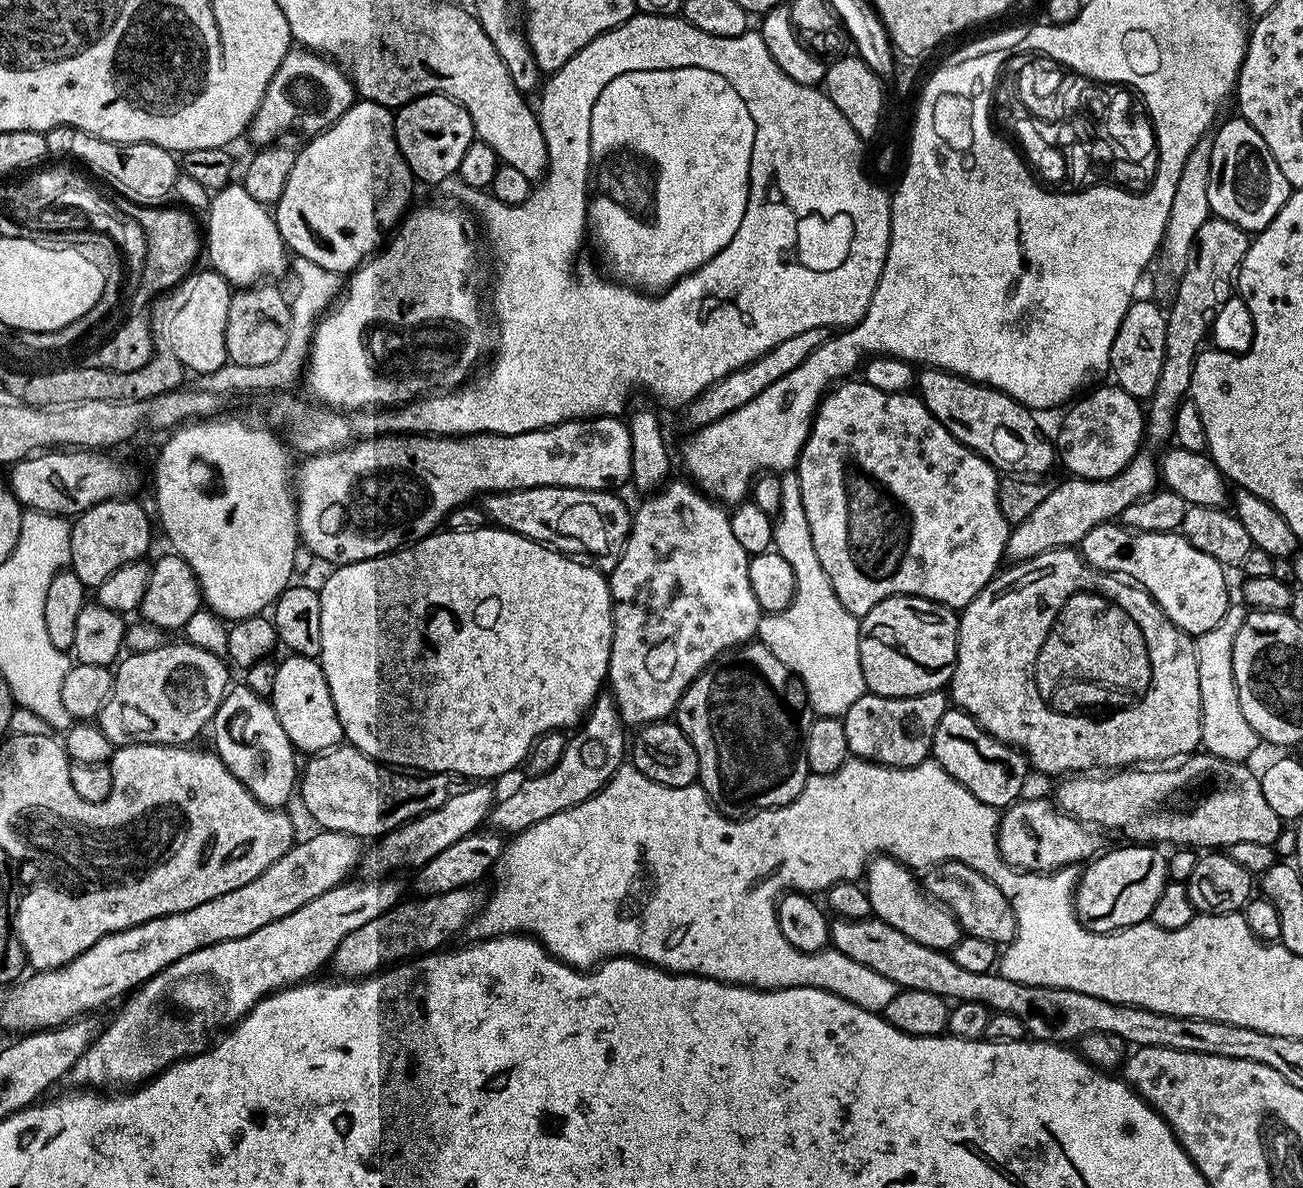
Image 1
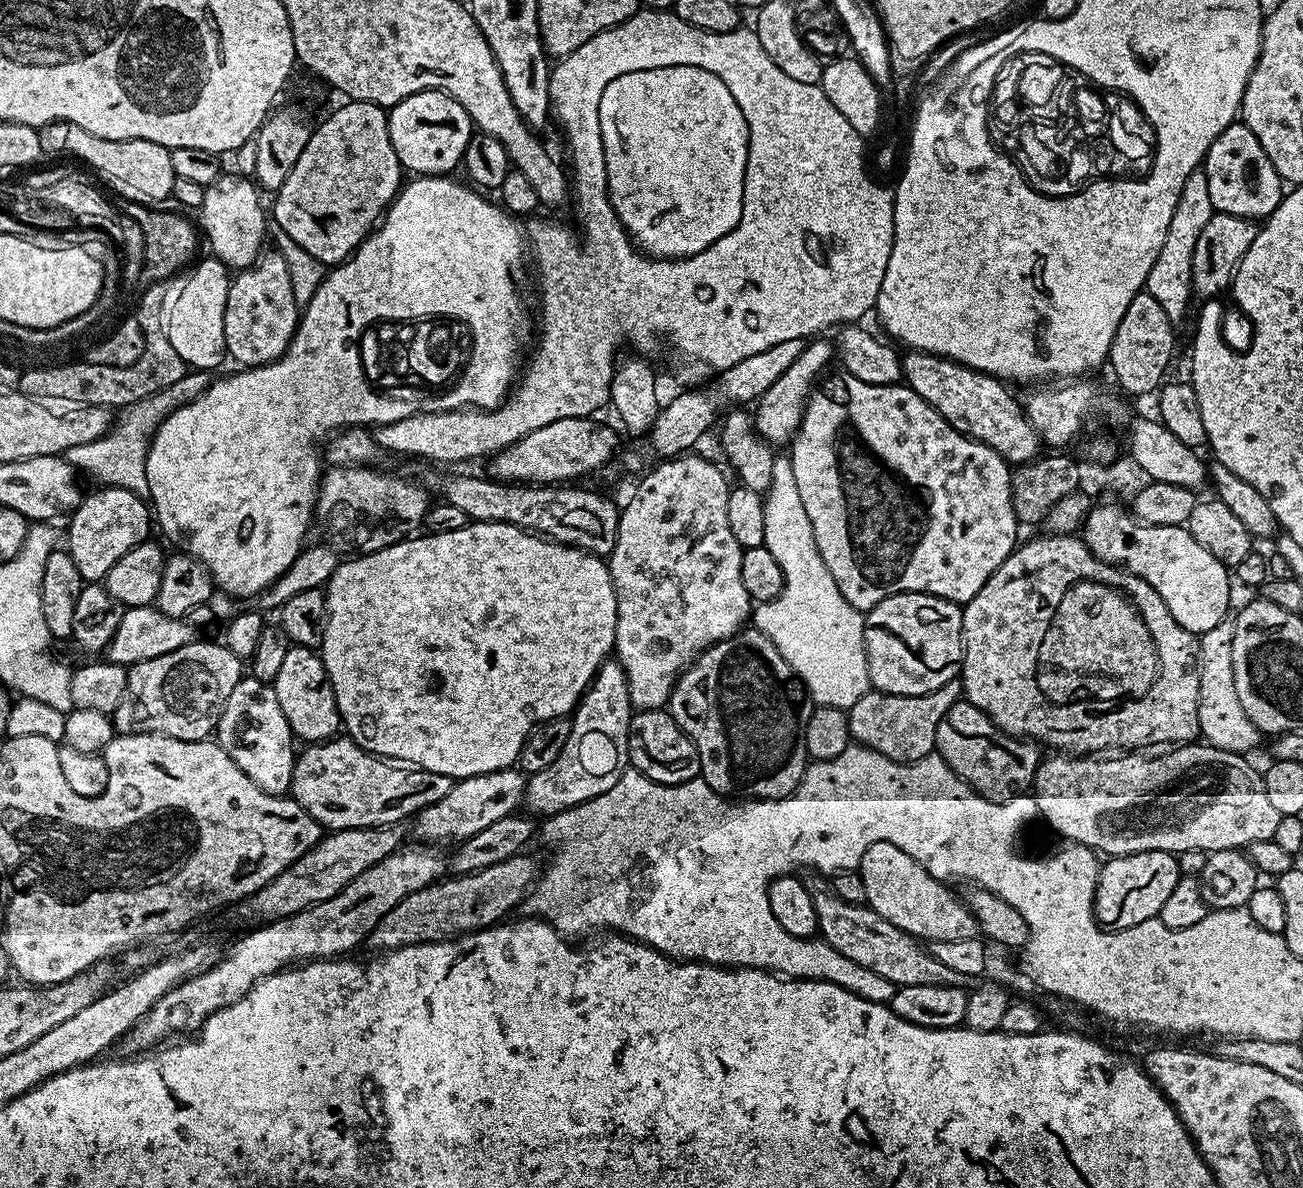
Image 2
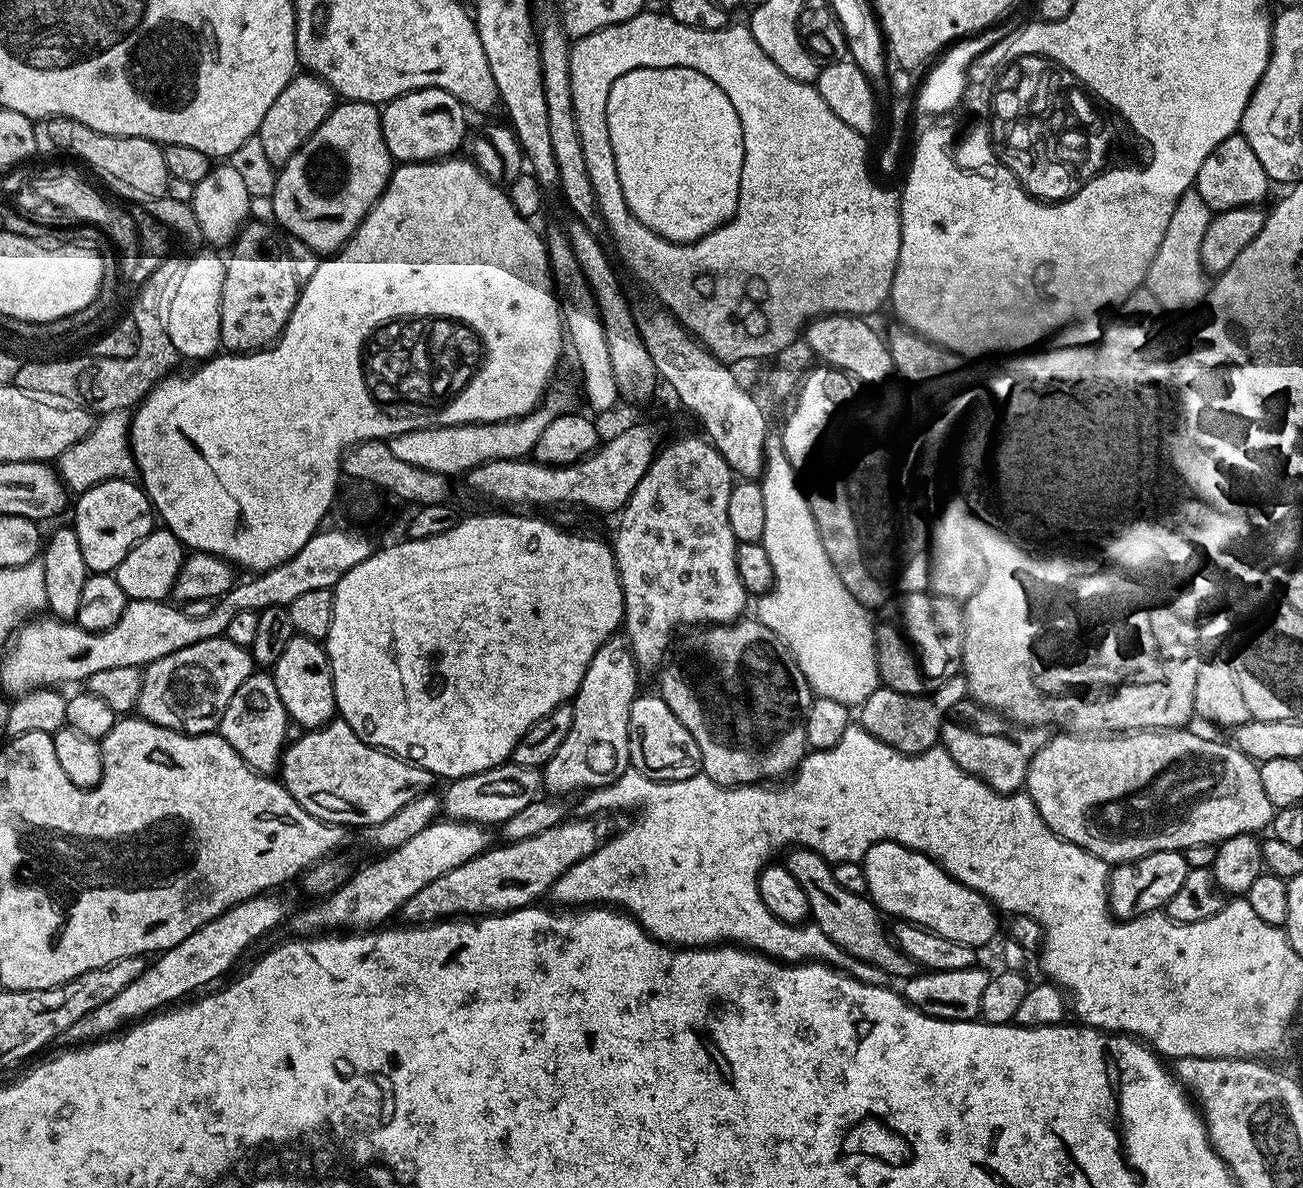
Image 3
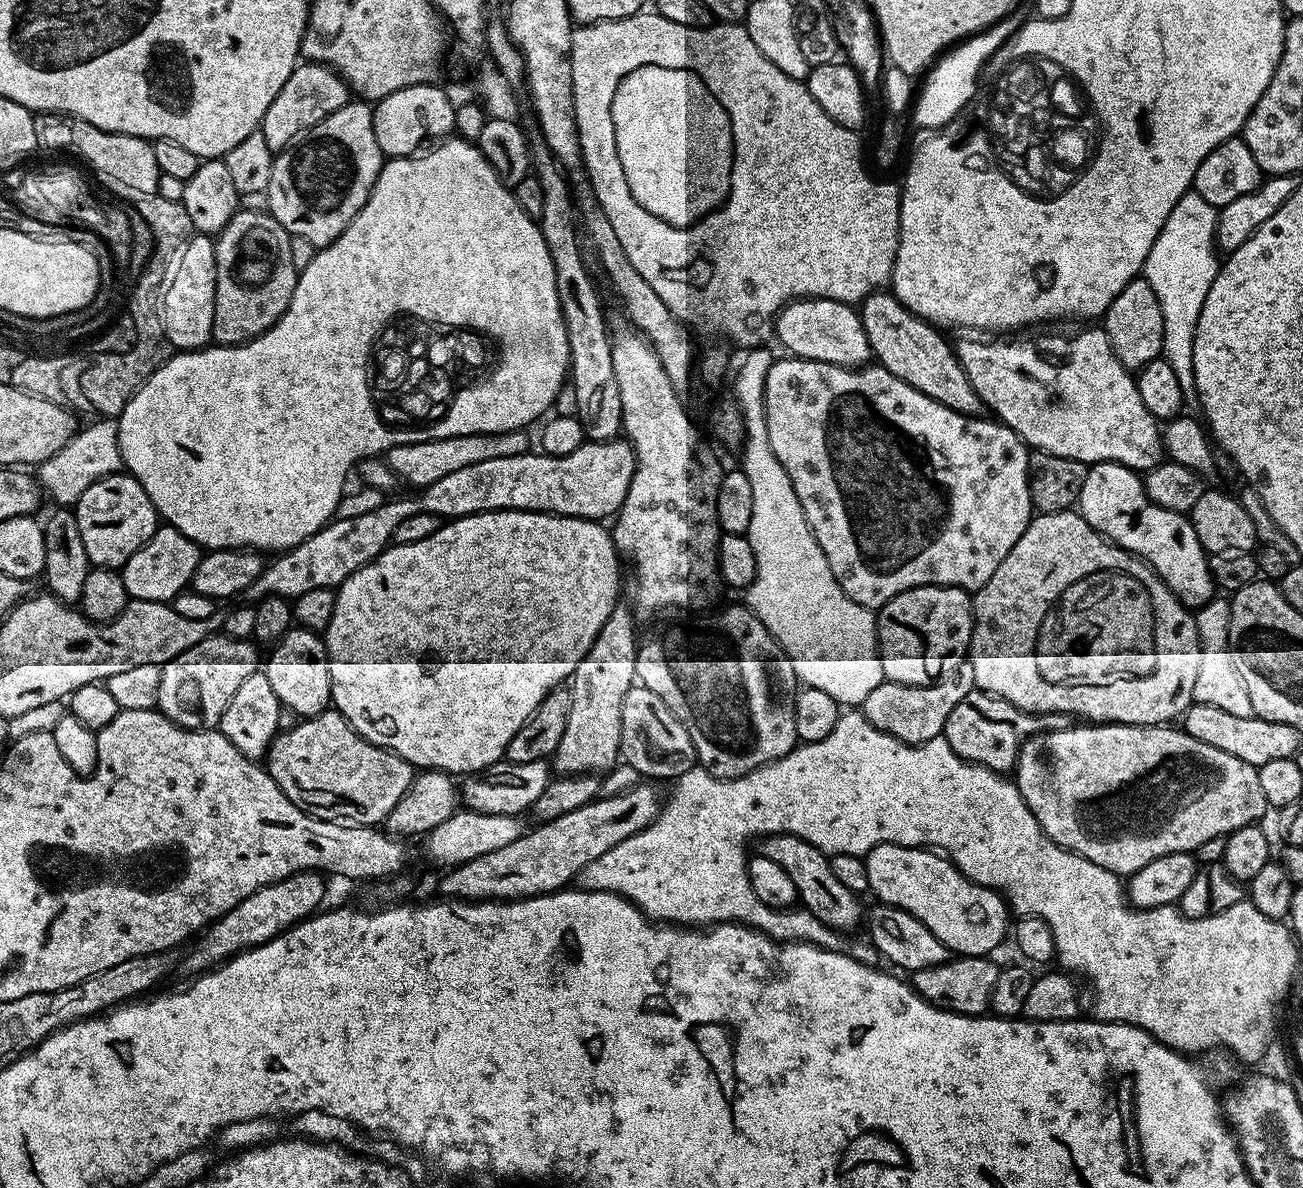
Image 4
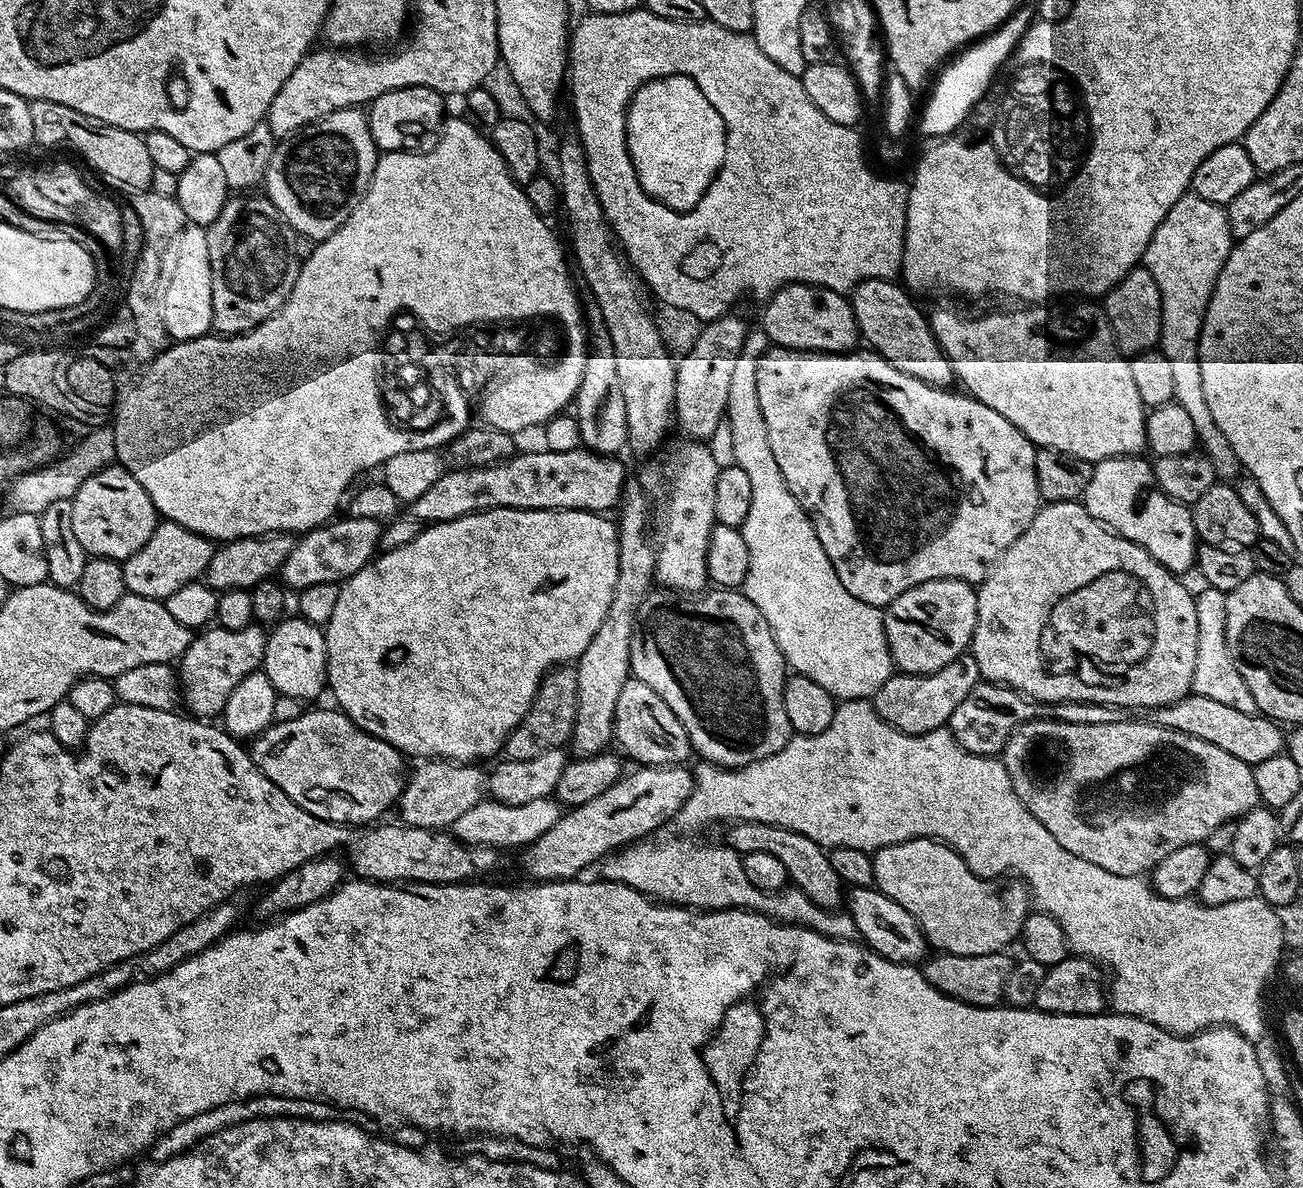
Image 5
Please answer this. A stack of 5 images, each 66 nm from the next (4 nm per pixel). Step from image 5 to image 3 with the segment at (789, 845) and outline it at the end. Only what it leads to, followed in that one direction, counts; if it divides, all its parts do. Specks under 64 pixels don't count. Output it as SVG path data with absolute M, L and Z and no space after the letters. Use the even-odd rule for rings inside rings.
M793 847L783 857L782 863L786 870L790 870L790 874L794 874L798 886L802 886L802 891L806 893L811 923L818 925L826 938L833 939L838 947L846 950L846 954L856 960L873 964L875 968L887 972L889 977L907 978L913 975L912 960L906 958L906 954L902 954L902 950L890 939L889 929L886 924L884 928L880 921L882 916L876 905L867 895L850 894L850 890L838 886L838 882L834 882L832 864L829 861L809 848Z

